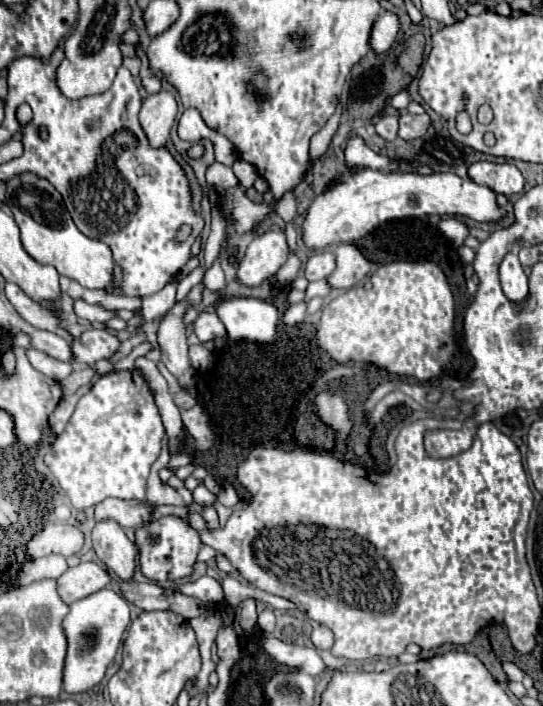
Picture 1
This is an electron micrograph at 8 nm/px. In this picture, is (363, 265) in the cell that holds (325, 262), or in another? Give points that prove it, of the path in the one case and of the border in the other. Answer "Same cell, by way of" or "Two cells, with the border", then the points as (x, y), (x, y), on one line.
Two cells, with the border (327, 279), (327, 276), (329, 276), (329, 274), (331, 274), (331, 272), (335, 270), (336, 266), (335, 255), (332, 253), (331, 249)

